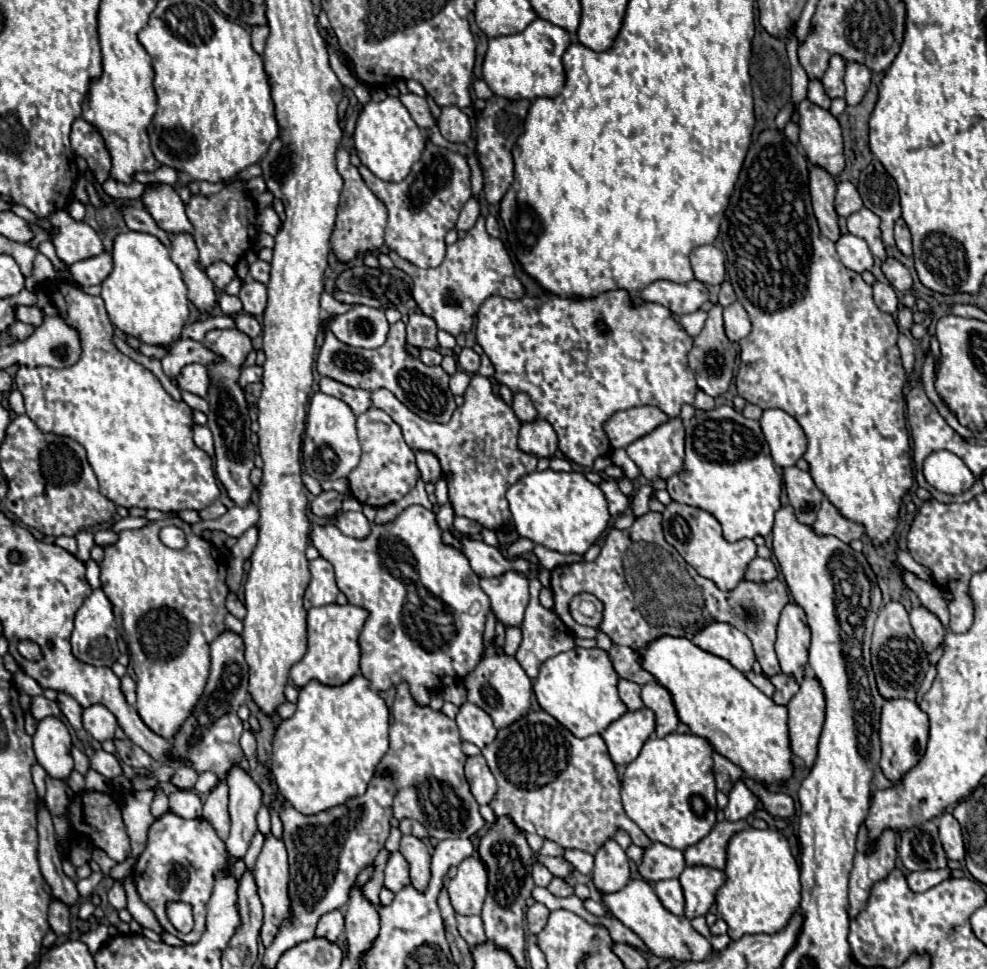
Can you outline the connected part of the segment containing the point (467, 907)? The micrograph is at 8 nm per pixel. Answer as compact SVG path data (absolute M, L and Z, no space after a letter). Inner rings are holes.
M467 857L459 867L457 867L457 875L447 883L447 891L449 891L449 897L451 897L451 905L453 909L459 913L459 915L479 915L481 913L481 907L485 903L485 897L487 897L487 867L483 863L483 859L479 857Z

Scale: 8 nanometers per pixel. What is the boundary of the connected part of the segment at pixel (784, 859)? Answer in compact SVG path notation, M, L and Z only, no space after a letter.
M747 827L735 833L727 845L725 883L717 891L717 915L729 925L733 941L747 933L777 933L799 909L799 865L785 835L777 829Z

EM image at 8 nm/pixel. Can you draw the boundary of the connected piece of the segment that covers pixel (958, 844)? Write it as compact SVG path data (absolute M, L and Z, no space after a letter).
M943 813L937 825L939 825L939 837L941 837L947 857L961 861L965 857L965 847L963 847L963 835L961 835L959 821L951 813Z

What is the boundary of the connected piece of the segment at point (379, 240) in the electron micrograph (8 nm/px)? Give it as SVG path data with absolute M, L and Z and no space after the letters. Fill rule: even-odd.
M350 140L346 147L337 149L337 171L343 177L343 191L341 191L341 211L337 211L337 223L331 233L331 251L339 263L351 263L359 253L379 253L383 247L383 231L387 223L385 205L367 189L365 181L357 167L350 161L350 150L353 141Z

